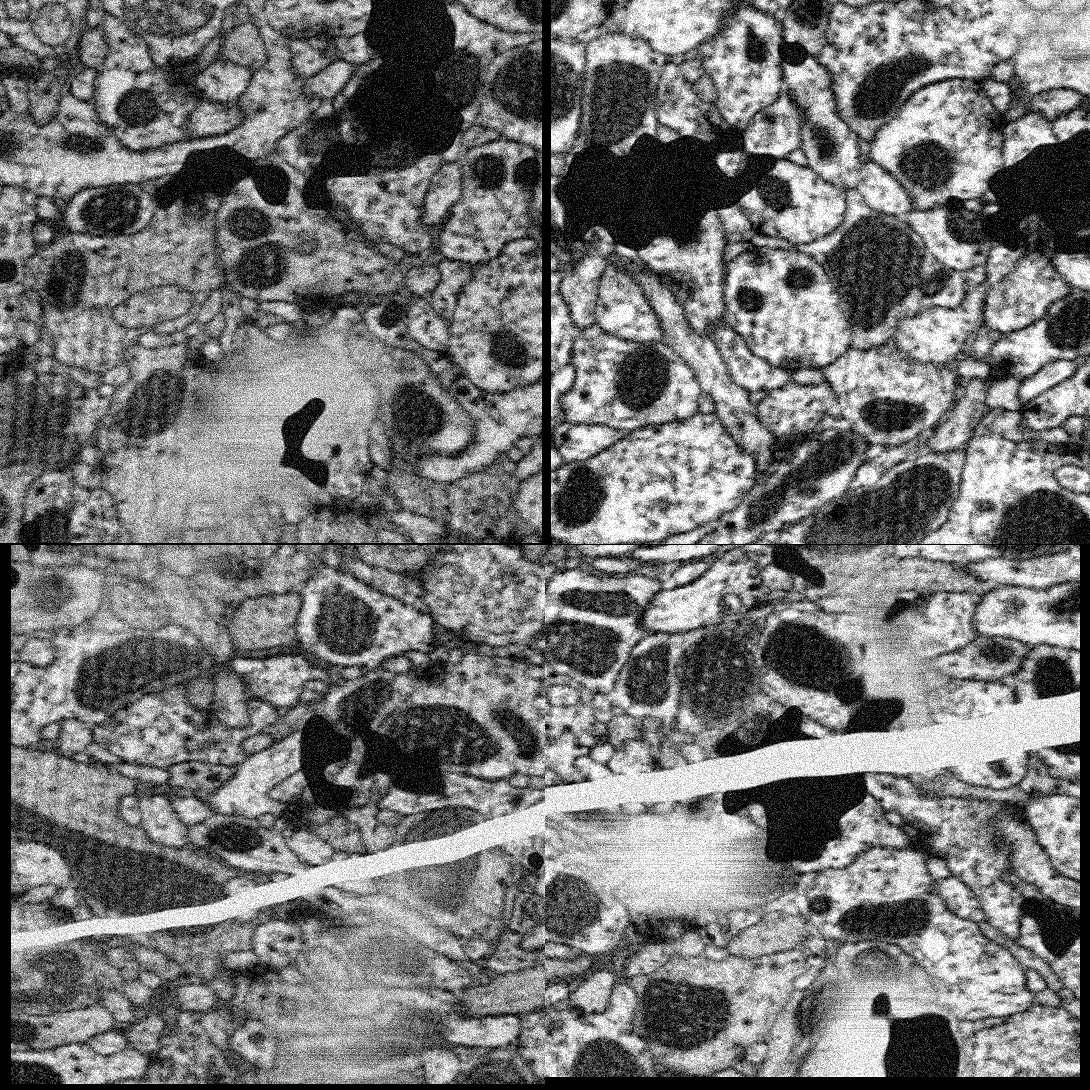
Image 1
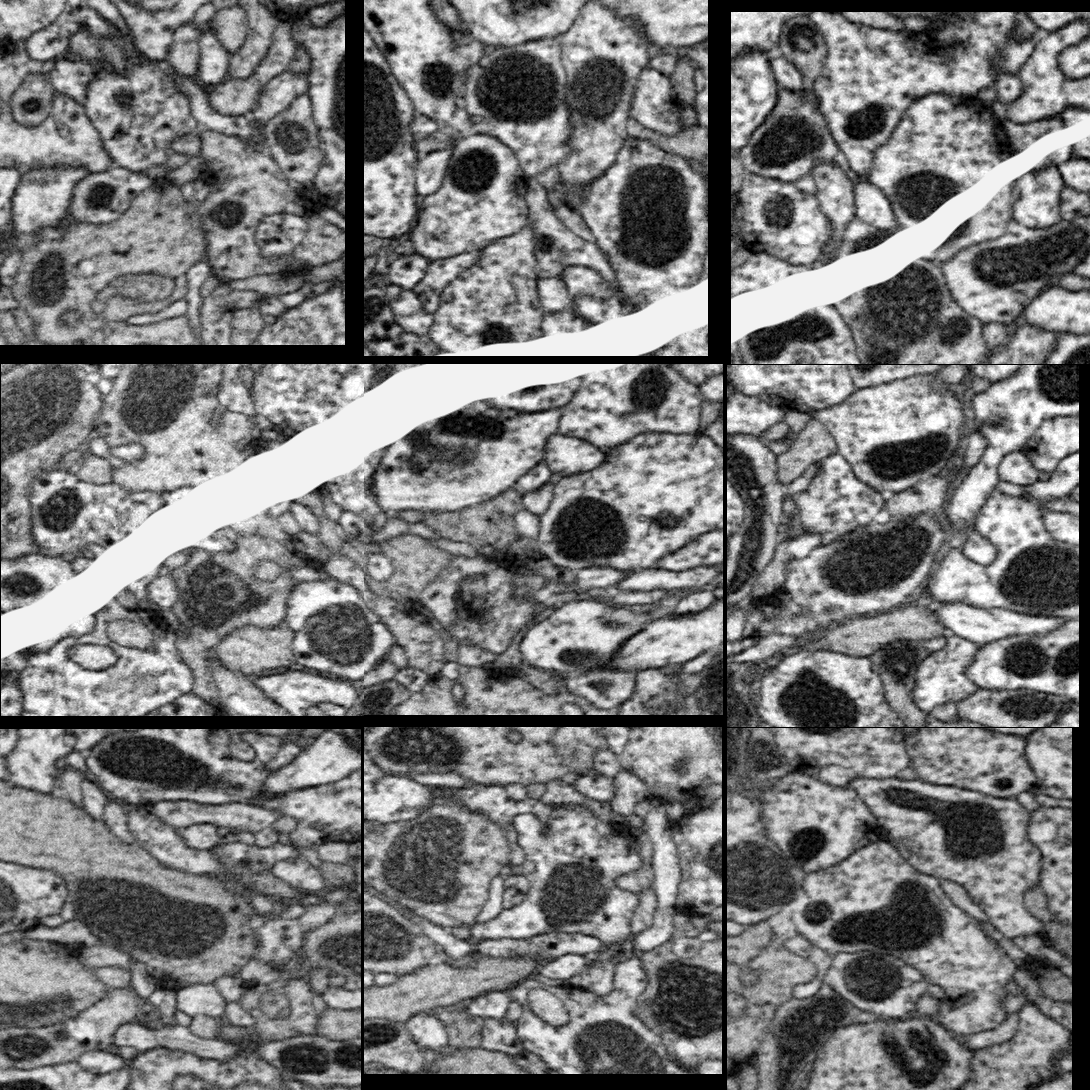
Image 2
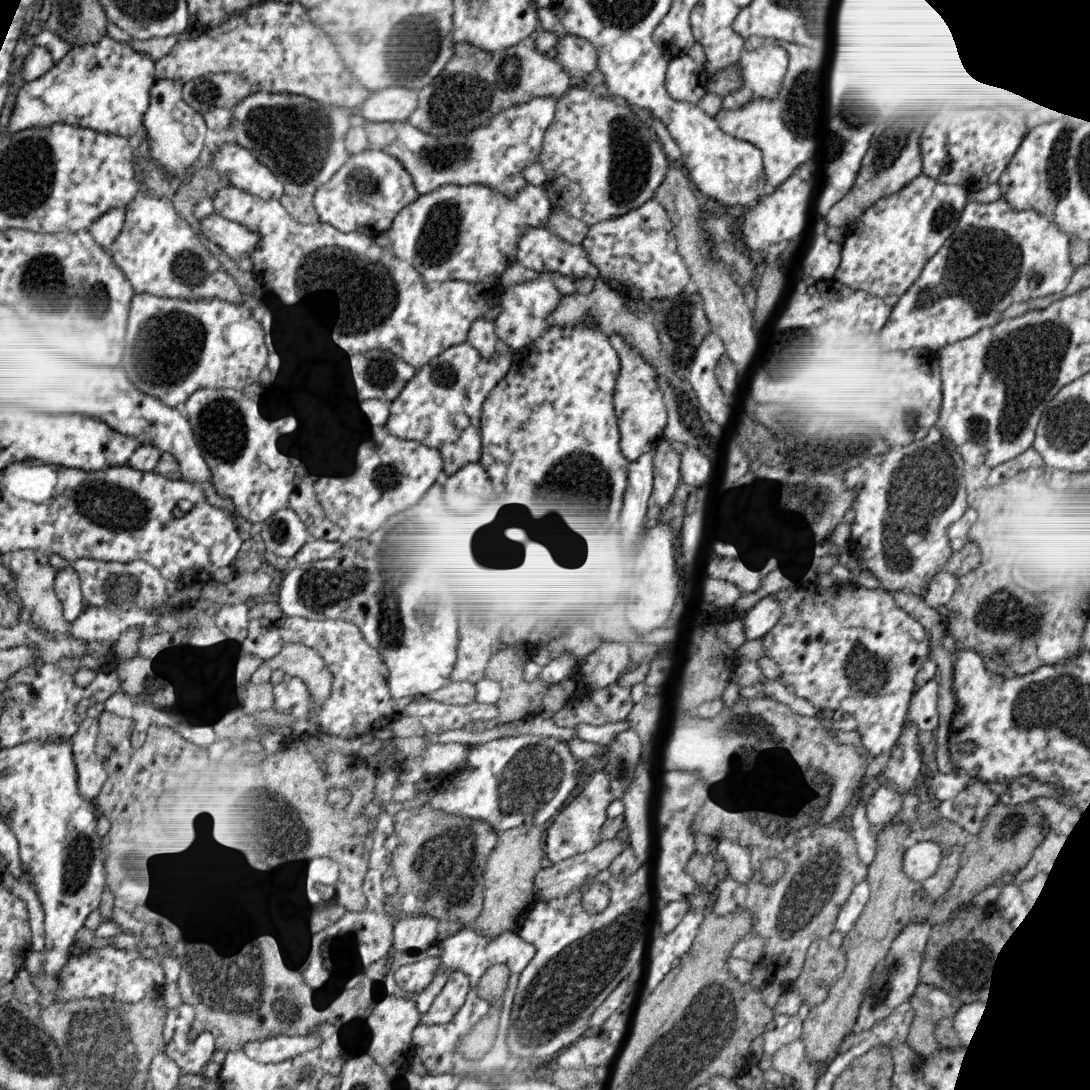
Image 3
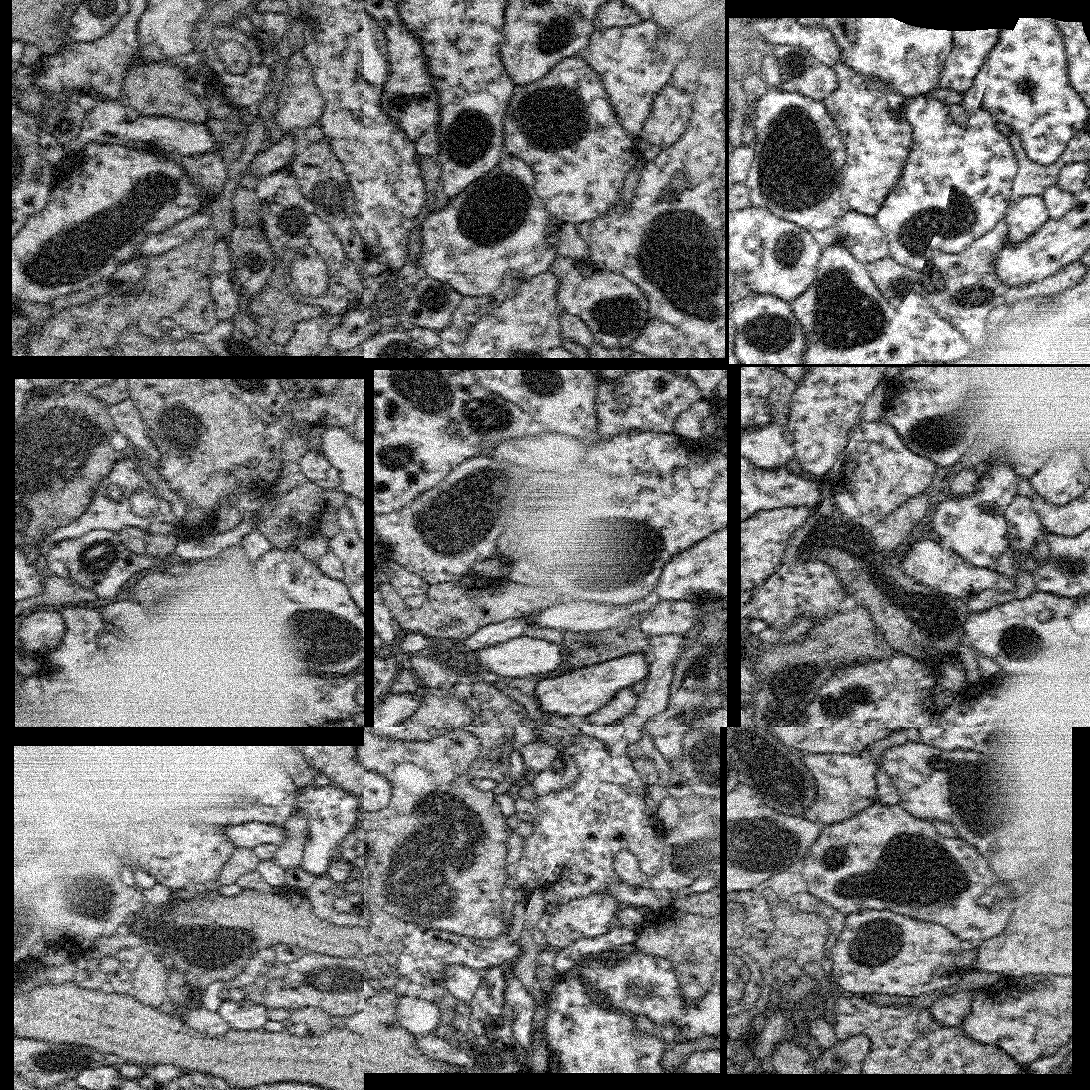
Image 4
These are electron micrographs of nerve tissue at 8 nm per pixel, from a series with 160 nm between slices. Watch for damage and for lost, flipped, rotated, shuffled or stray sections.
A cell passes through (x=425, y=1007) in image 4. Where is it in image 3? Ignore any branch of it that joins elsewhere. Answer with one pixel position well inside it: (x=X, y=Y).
(x=921, y=861)

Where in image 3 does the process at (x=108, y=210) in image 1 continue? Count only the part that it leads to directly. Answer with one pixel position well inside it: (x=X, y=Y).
(x=91, y=776)

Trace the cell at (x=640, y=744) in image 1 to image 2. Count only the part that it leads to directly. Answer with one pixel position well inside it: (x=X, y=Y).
(x=631, y=790)

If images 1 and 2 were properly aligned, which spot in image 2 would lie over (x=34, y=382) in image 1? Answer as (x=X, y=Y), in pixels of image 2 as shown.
(x=34, y=375)

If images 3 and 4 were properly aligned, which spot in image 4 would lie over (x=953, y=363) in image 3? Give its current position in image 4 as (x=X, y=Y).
(x=880, y=814)

